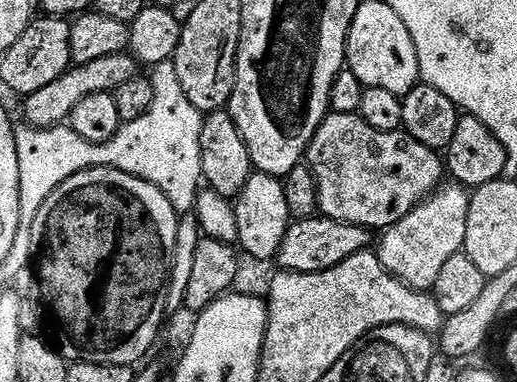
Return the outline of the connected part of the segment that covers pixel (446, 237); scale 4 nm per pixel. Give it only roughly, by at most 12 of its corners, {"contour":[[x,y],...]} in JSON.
{"contour":[[442,186],[375,254],[414,291],[462,254],[470,192]]}

